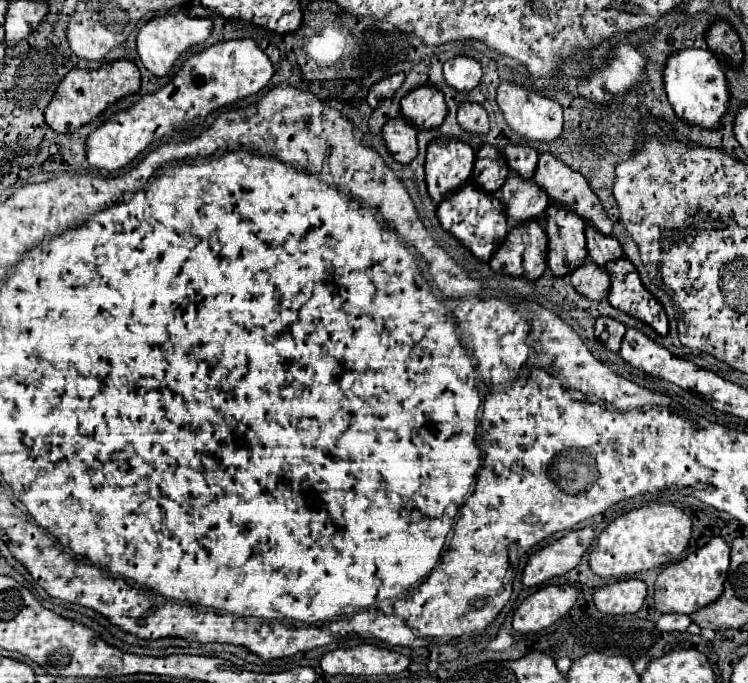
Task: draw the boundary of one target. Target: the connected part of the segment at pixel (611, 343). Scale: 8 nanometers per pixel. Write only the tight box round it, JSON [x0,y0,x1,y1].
[595,316,627,352]

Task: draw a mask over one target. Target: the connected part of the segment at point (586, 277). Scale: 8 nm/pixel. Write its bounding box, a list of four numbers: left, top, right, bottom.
[571,262,611,300]

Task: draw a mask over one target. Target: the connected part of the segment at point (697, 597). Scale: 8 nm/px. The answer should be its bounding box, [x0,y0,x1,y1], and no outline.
[655,538,729,614]

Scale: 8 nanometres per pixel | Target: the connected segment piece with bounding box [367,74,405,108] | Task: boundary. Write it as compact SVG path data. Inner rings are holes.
M395 74L383 82L377 82L375 86L371 86L369 96L367 96L367 104L371 108L379 106L379 102L383 102L383 98L391 98L391 94L395 94L395 90L399 90L399 86L403 84L405 74Z

